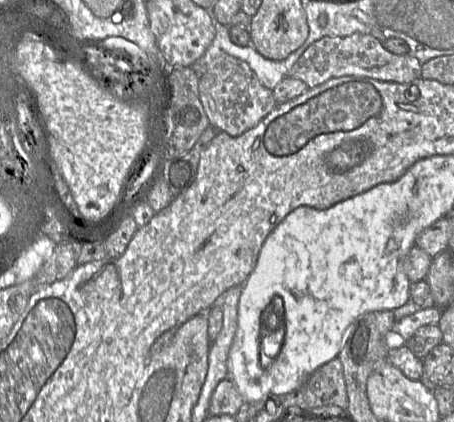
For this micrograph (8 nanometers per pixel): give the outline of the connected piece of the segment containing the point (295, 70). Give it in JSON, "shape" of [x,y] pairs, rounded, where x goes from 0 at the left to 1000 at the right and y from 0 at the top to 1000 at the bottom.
{"shape":[[[778,81],[762,88],[716,88],[687,104],[637,166],[634,180],[670,194],[678,209],[698,206],[731,185],[758,180],[806,182],[839,194],[892,199],[927,185],[927,149],[903,130],[868,130],[855,123],[839,97],[817,83]]]}

